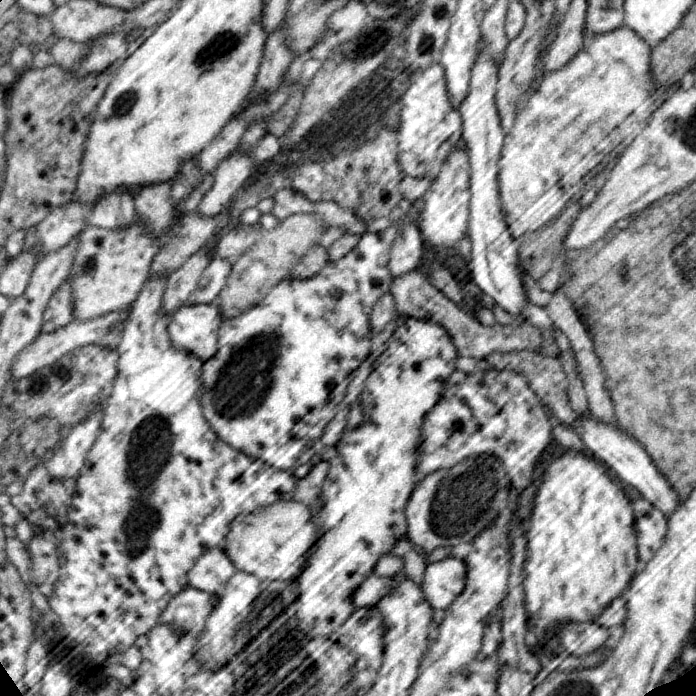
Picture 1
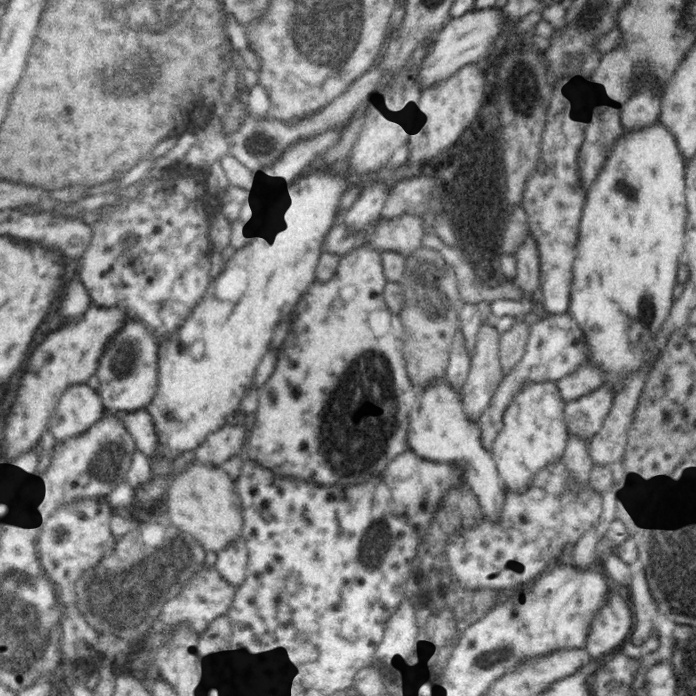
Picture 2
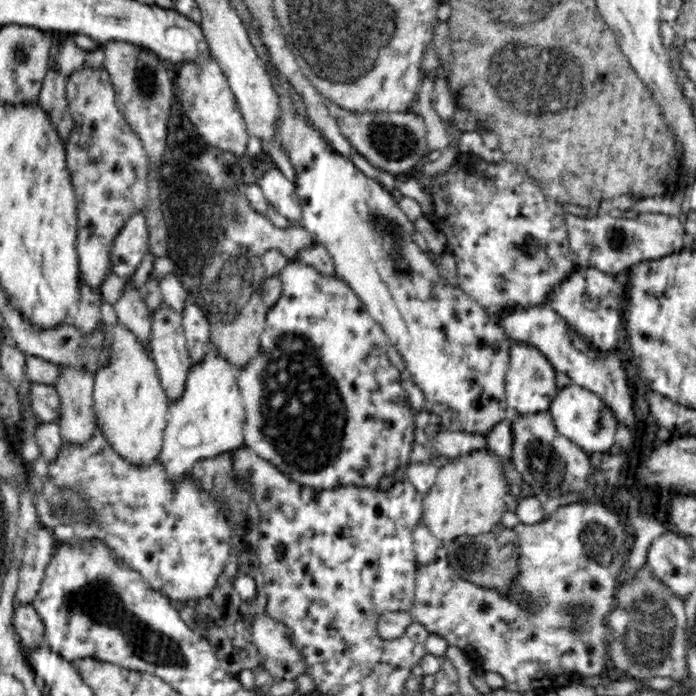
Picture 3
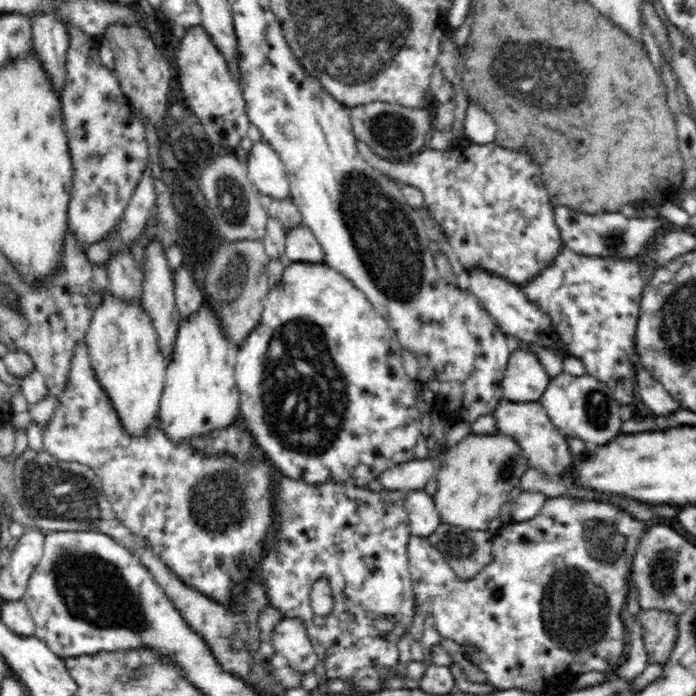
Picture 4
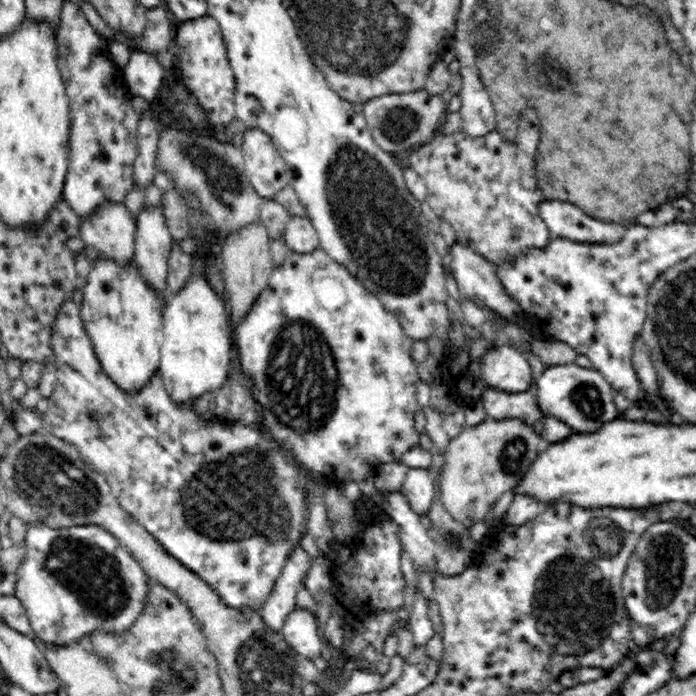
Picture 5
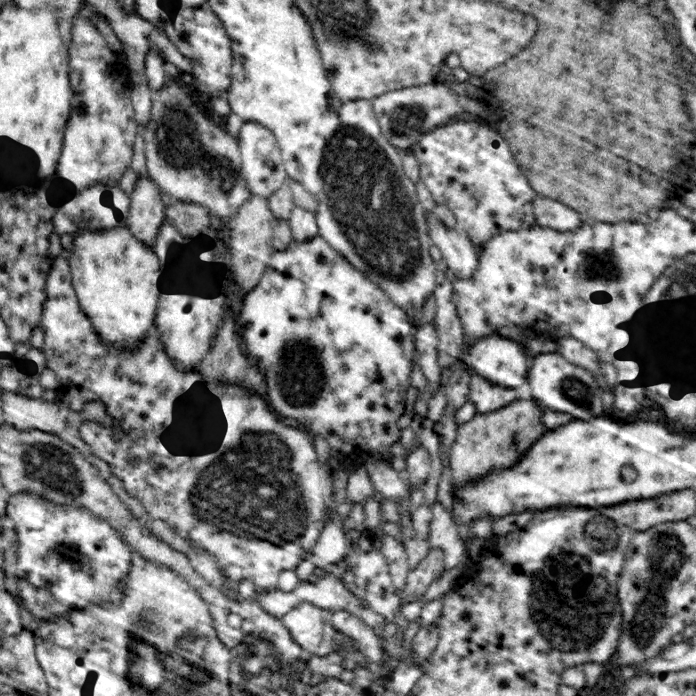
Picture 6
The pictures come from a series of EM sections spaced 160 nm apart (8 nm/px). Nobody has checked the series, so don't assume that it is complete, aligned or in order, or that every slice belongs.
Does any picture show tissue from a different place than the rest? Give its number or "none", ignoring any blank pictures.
none

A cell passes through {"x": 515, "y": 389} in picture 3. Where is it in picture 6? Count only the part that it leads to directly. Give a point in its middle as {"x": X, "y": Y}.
{"x": 501, "y": 360}

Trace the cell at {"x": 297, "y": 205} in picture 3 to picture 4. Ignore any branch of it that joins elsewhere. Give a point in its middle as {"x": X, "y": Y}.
{"x": 267, "y": 173}

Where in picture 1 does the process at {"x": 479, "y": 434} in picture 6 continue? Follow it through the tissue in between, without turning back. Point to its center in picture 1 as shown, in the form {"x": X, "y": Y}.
{"x": 273, "y": 544}

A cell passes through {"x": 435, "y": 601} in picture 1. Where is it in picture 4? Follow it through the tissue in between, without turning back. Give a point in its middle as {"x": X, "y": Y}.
{"x": 580, "y": 406}

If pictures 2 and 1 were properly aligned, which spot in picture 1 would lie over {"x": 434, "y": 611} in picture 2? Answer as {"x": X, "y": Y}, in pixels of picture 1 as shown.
{"x": 62, "y": 431}

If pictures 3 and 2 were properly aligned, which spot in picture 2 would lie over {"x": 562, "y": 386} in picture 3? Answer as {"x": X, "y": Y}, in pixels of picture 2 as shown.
{"x": 98, "y": 376}

